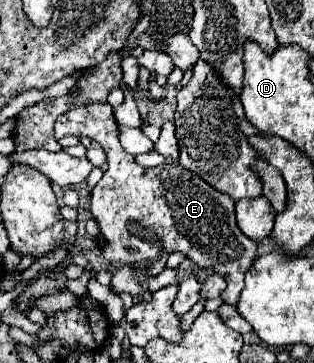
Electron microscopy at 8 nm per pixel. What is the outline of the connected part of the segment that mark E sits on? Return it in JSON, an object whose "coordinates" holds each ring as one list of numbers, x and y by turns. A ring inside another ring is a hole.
{"coordinates":[[92,103,92,105,76,107,76,119,70,119,70,111,60,115,54,123,54,135,92,137,102,145,102,149,108,155,108,171,94,185,92,197,90,197,90,211,98,221,102,237,110,241,110,245,106,245,106,257,104,257,108,259,108,263,116,267,122,267,122,265,144,267,144,263,148,263,150,259,160,257,162,251,182,251,198,267,212,267,216,273,224,275,228,287,222,291,222,299,228,305,236,305,238,293,242,291,242,285,244,285,244,273,256,259,256,243,238,229,236,211,234,211,236,201,230,195,220,193,218,189,212,189,212,185,208,185,204,179,190,173,182,165,176,165,164,171,164,179,158,167,152,167,152,169,140,167,134,161,134,157,122,149,118,141,118,127,114,121,114,113,108,103]]}

